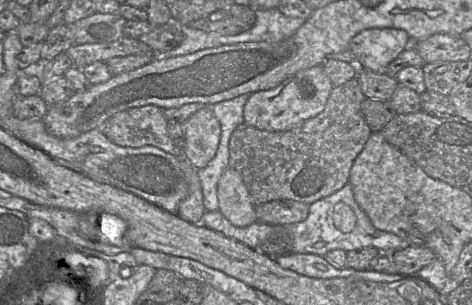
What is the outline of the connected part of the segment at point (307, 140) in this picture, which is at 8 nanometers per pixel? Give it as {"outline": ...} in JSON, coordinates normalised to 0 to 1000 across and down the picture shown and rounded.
{"outline":[[[750,252],[703,289],[680,370],[614,426],[551,426],[517,400],[504,410],[485,462],[485,548],[513,577],[538,672],[591,652],[657,672],[729,613],[750,525],[788,436],[765,367],[773,325]]]}

